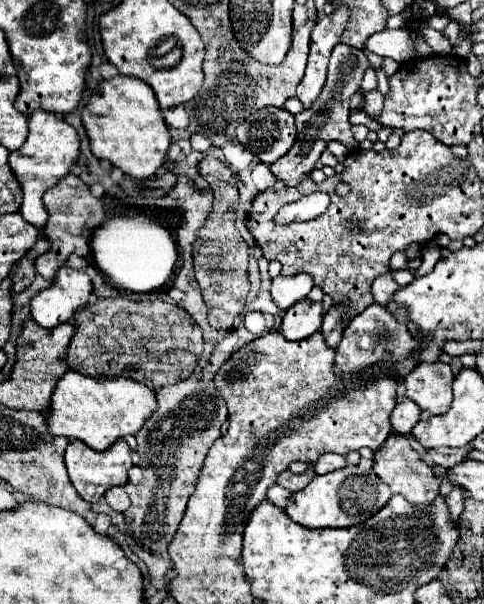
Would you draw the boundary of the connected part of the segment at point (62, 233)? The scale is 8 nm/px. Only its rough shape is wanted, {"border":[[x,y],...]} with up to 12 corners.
{"border":[[67,174],[43,194],[51,248],[35,260],[47,282],[69,254],[87,256],[101,200]]}

